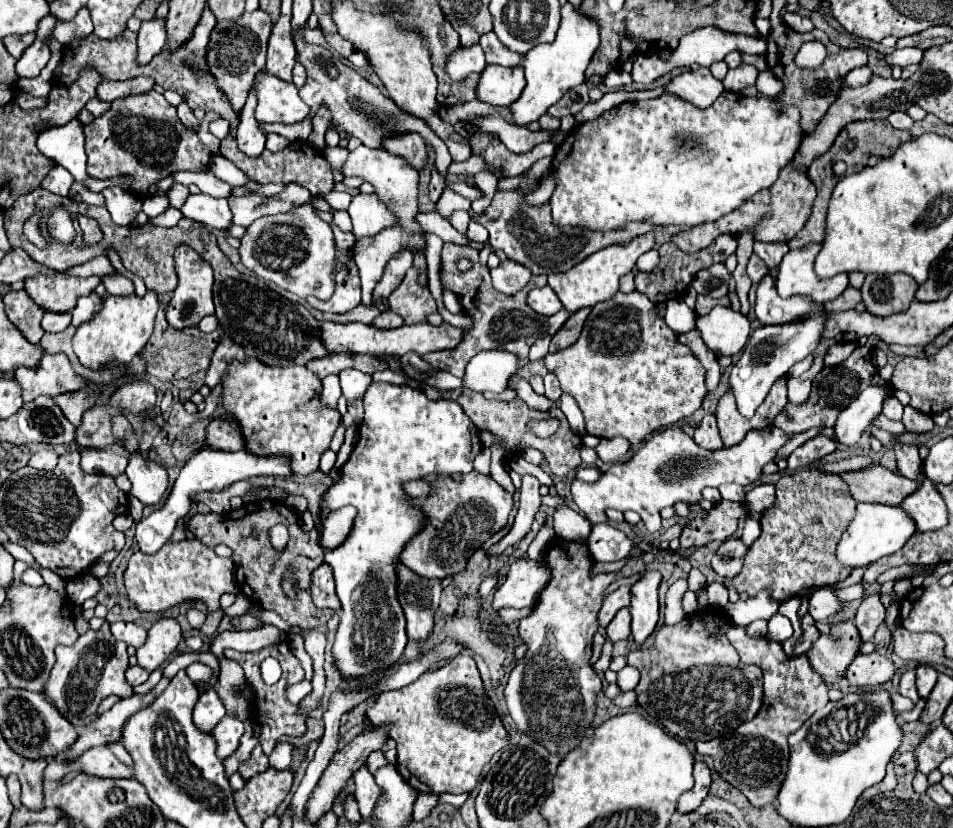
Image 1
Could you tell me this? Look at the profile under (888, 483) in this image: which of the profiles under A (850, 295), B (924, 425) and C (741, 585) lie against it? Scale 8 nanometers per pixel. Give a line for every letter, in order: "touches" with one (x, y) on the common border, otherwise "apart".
A: apart
B: apart
C: touches (847, 488)

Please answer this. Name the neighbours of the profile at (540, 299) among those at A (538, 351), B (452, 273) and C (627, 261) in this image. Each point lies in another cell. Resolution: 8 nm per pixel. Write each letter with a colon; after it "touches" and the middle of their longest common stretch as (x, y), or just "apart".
A: apart
B: touches (534, 310)
C: touches (556, 295)

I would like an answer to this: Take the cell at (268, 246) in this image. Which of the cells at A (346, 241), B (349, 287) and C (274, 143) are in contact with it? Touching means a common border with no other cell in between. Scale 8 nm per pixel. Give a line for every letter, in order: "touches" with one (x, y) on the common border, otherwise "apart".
A: touches (333, 234)
B: touches (331, 293)
C: apart

